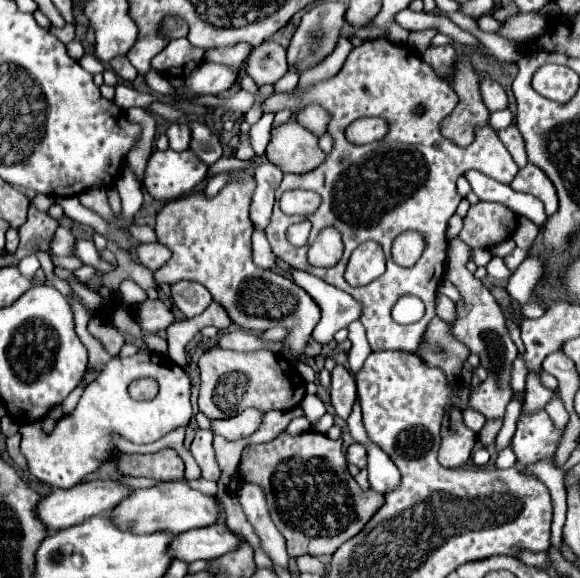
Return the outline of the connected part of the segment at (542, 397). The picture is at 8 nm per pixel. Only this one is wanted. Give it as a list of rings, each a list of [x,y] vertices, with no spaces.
[[[531,376],[527,380],[527,396],[525,396],[525,412],[537,412],[537,408],[545,408],[553,398],[555,398],[555,392],[547,390],[545,386],[541,386],[539,382],[539,376]]]

